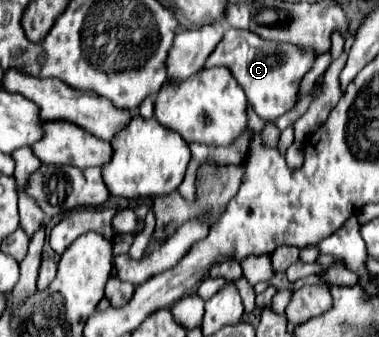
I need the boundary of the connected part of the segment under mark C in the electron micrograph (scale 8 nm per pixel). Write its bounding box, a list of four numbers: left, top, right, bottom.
[204,27,314,121]

